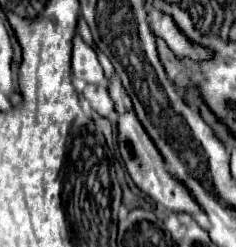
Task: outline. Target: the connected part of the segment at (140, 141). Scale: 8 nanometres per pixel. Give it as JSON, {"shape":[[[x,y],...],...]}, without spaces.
{"shape":[[[114,76],[110,86],[108,86],[108,92],[116,104],[116,112],[118,112],[118,144],[120,144],[120,154],[126,162],[126,170],[128,174],[132,176],[134,184],[146,192],[150,198],[156,200],[158,208],[162,210],[172,210],[172,212],[188,212],[188,214],[196,214],[196,212],[202,212],[200,206],[196,204],[196,200],[190,196],[190,192],[186,190],[184,184],[180,184],[176,178],[172,178],[166,170],[166,164],[164,164],[164,158],[160,156],[158,148],[154,146],[154,142],[150,140],[150,136],[146,134],[146,130],[142,128],[142,124],[138,122],[136,114],[134,114],[134,108],[132,108],[132,102],[126,94],[126,90],[122,88],[122,84],[118,82],[118,78]]]}

